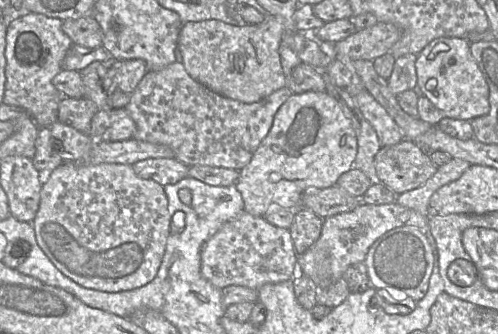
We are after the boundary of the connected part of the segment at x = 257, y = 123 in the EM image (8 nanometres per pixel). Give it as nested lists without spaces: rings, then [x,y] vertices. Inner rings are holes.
[[[175,61],[161,70],[148,71],[125,108],[136,124],[133,138],[171,148],[175,159],[187,166],[240,171],[251,161],[278,109],[291,95],[286,86],[258,102],[239,102],[211,91],[194,80],[182,62]]]

